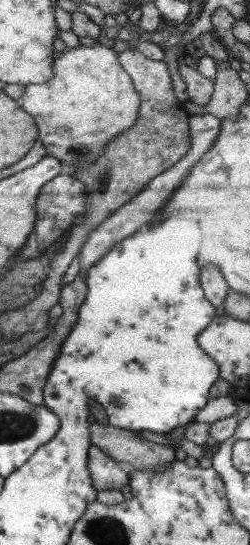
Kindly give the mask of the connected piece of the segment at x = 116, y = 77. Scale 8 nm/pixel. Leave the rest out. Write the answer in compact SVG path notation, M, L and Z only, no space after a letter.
M97 42L92 47L79 45L66 48L66 52L57 54L52 65L52 79L43 84L28 84L22 96L22 108L32 114L39 132L39 140L48 156L53 156L64 164L66 171L89 166L105 146L120 132L128 130L138 120L141 103L133 81L120 65L119 56L113 49Z

